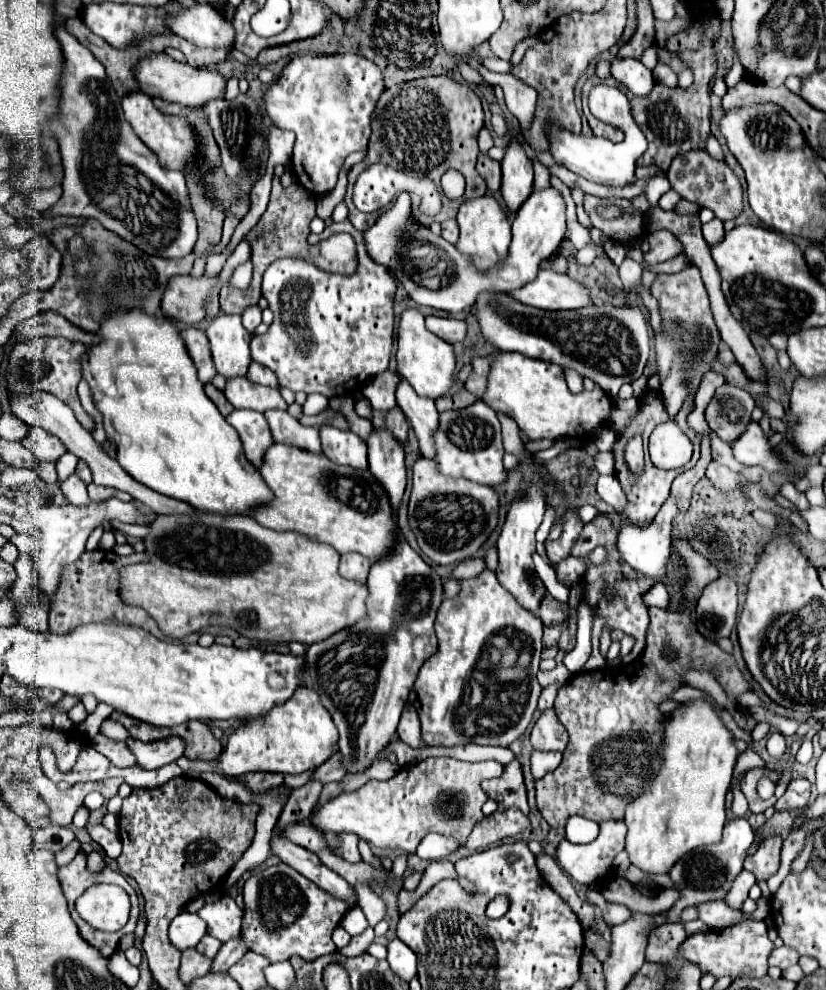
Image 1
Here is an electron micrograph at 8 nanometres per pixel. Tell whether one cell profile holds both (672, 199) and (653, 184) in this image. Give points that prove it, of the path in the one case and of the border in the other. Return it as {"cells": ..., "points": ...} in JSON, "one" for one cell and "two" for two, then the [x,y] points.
{"cells":"two","points":[[658,206],[658,201],[660,200],[660,197],[662,197],[664,193],[670,191],[671,188]]}

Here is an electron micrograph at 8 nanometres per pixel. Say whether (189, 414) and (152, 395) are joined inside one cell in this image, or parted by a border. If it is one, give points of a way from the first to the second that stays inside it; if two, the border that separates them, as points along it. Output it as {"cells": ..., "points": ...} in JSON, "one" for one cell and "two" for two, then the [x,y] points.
{"cells":"one","points":[[172,403]]}

